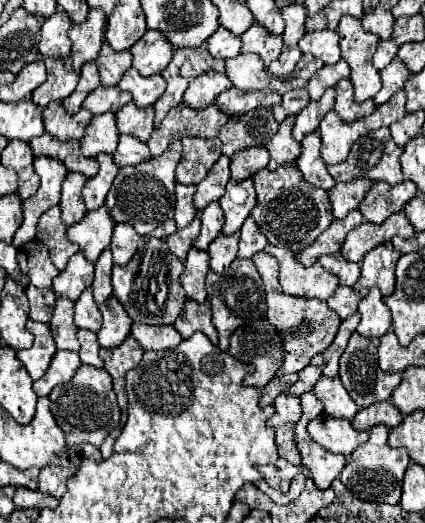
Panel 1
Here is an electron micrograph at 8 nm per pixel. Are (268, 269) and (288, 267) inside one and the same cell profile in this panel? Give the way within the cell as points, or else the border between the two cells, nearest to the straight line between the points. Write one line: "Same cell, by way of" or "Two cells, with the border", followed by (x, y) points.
Two cells, with the border (265, 250), (265, 253), (272, 255), (278, 261), (278, 280), (281, 289), (283, 290), (283, 293), (292, 296)

